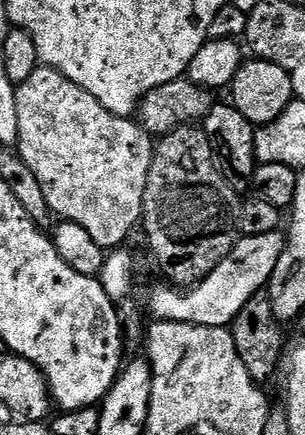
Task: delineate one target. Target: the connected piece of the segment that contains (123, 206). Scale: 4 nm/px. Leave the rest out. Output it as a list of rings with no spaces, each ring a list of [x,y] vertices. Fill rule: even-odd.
[[[47,67],[36,69],[34,75],[30,75],[30,79],[26,79],[26,83],[22,83],[17,88],[16,106],[18,107],[18,139],[16,140],[16,145],[18,146],[19,155],[26,163],[26,167],[30,167],[30,171],[34,171],[34,176],[38,178],[38,183],[42,183],[42,195],[46,195],[46,203],[52,208],[53,214],[57,218],[78,223],[78,227],[84,228],[94,238],[94,243],[98,243],[106,251],[112,251],[117,247],[123,246],[120,244],[135,229],[137,232],[144,216],[146,179],[150,175],[150,163],[154,152],[153,137],[132,117],[119,117],[106,107],[102,107],[102,103],[98,103],[98,99],[94,99],[94,95],[90,95],[90,91],[78,87],[70,79],[66,79],[66,75],[62,75],[56,69]]]

